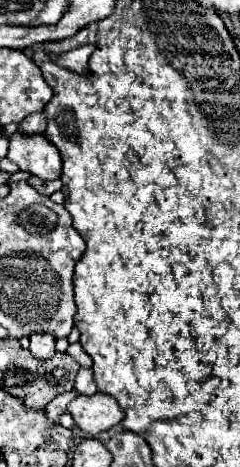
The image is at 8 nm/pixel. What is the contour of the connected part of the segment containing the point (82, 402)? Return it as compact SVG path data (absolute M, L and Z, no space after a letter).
M95 393L91 397L79 395L75 401L67 405L67 411L71 413L75 425L91 437L111 429L125 417L119 403L107 397L105 393Z

